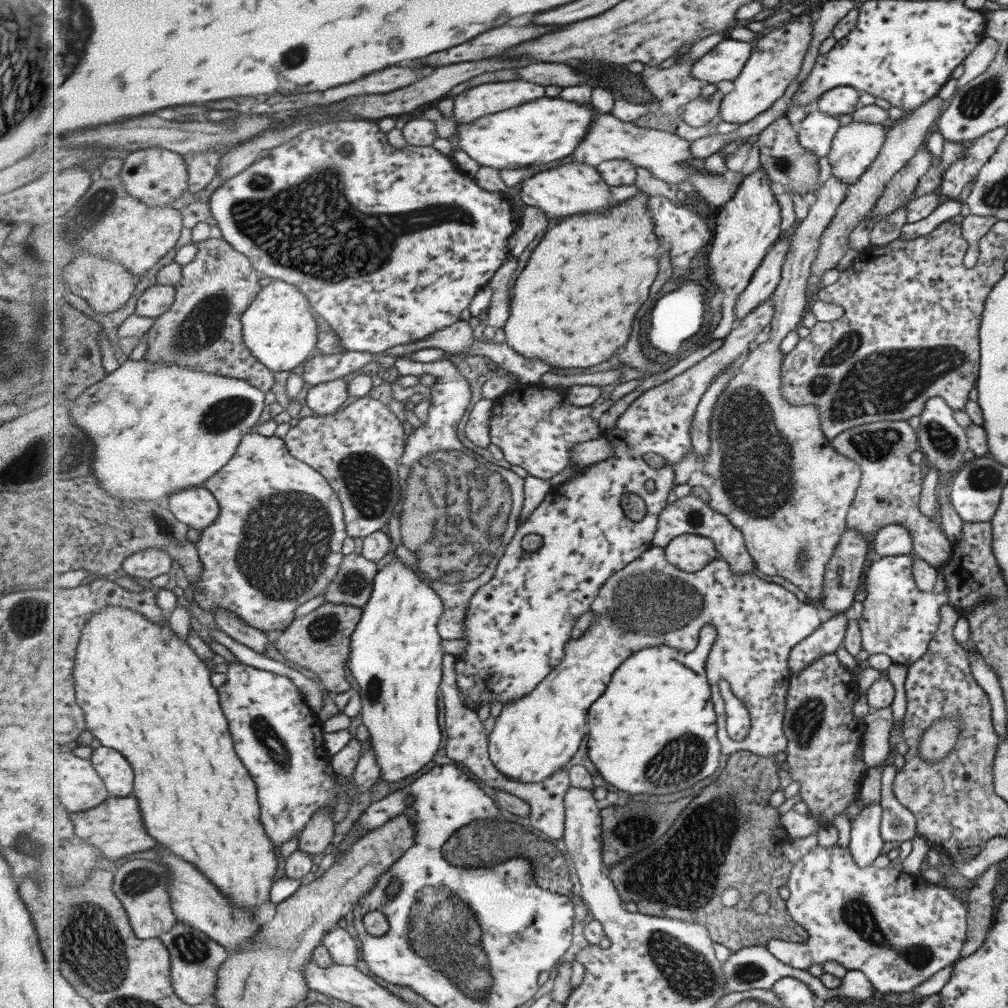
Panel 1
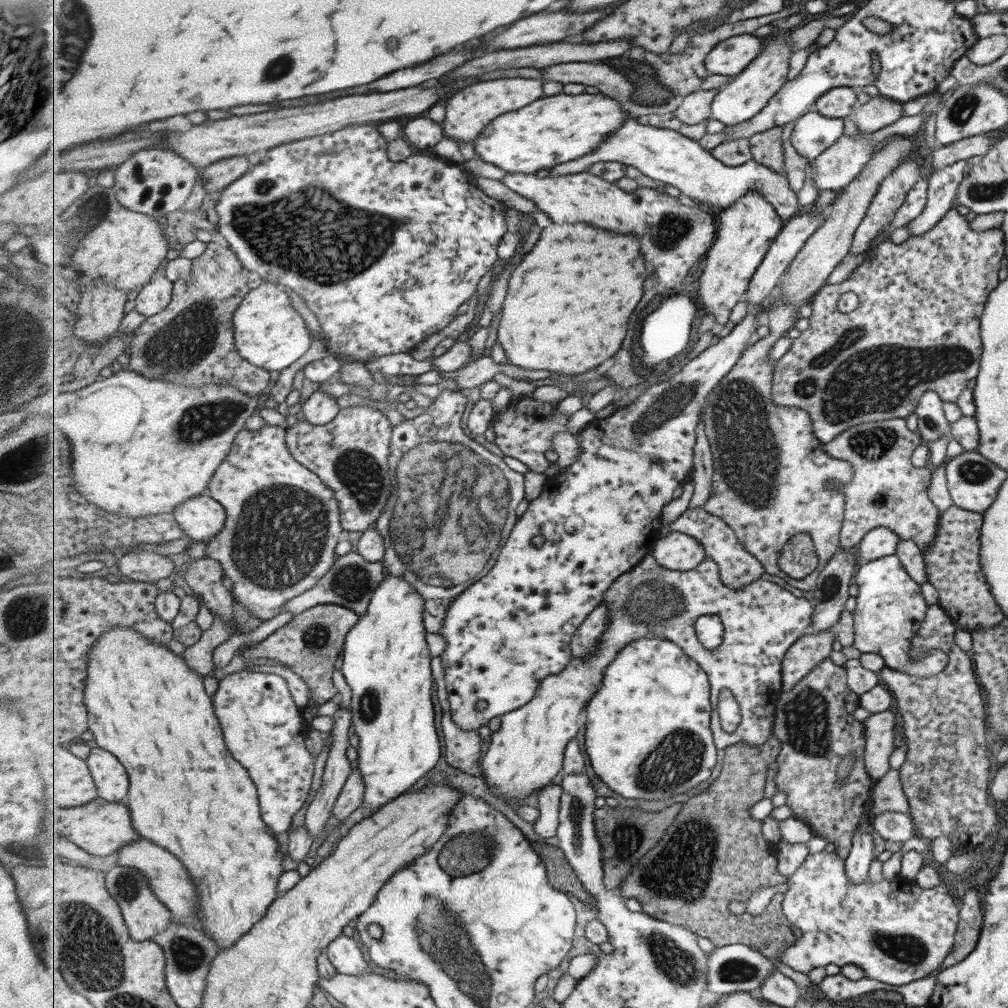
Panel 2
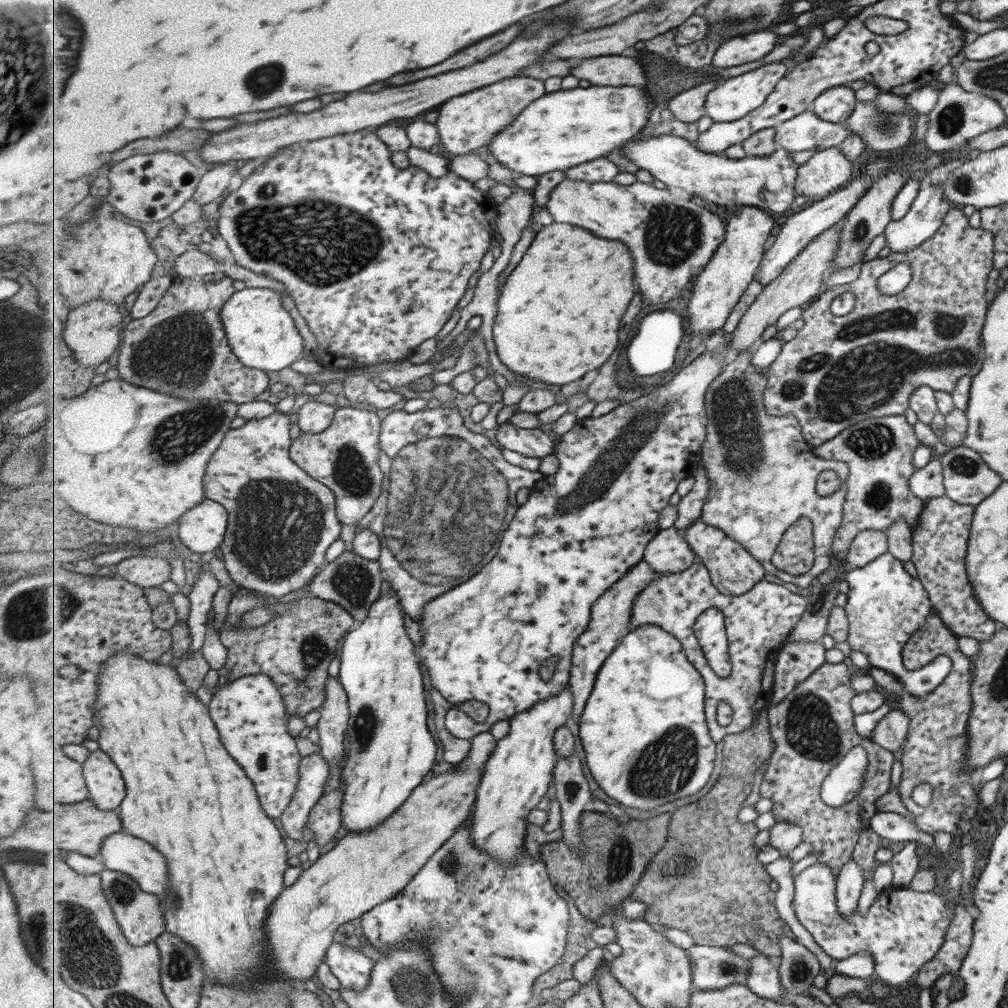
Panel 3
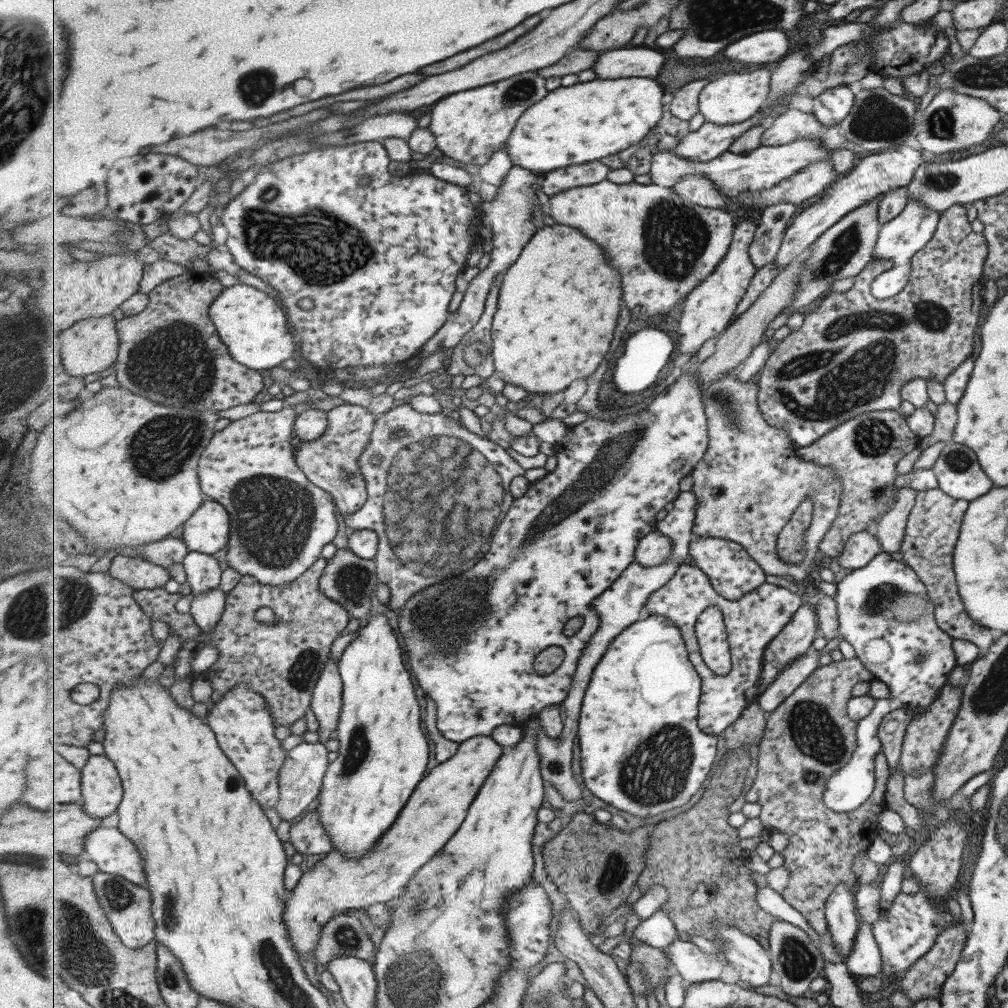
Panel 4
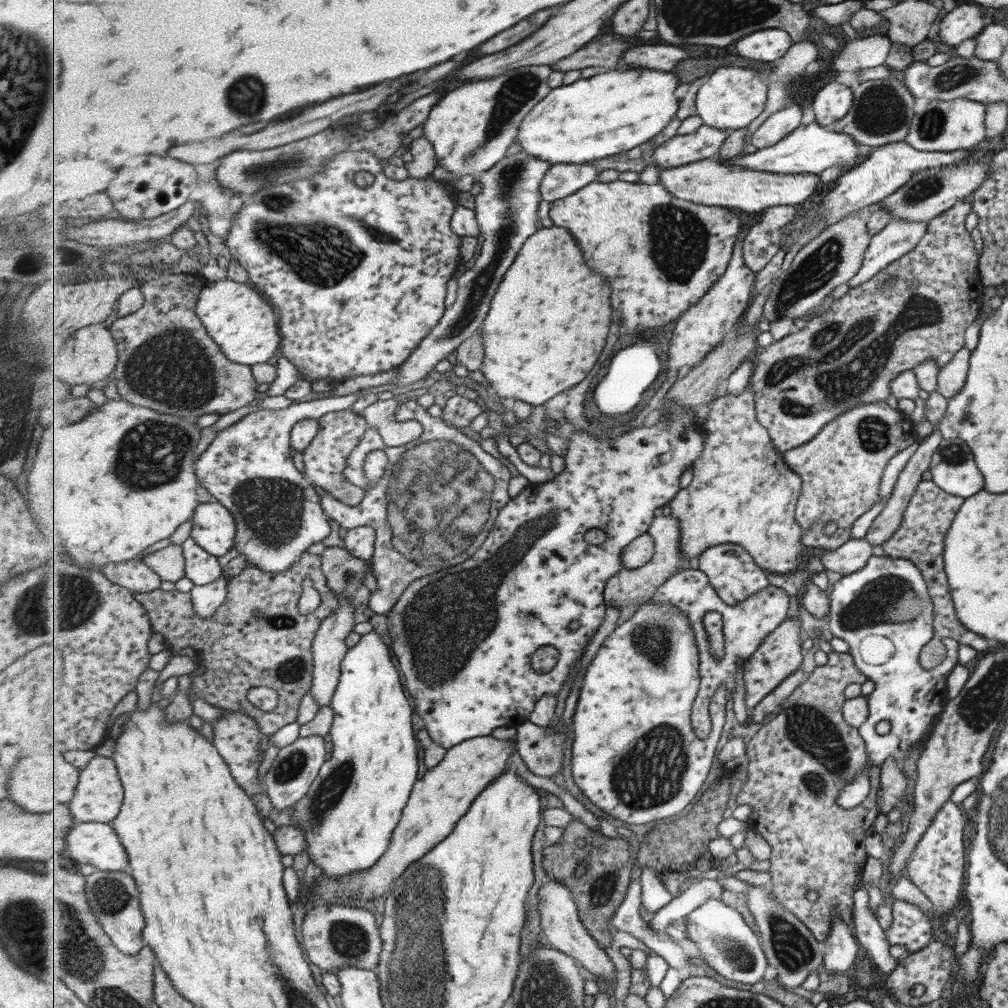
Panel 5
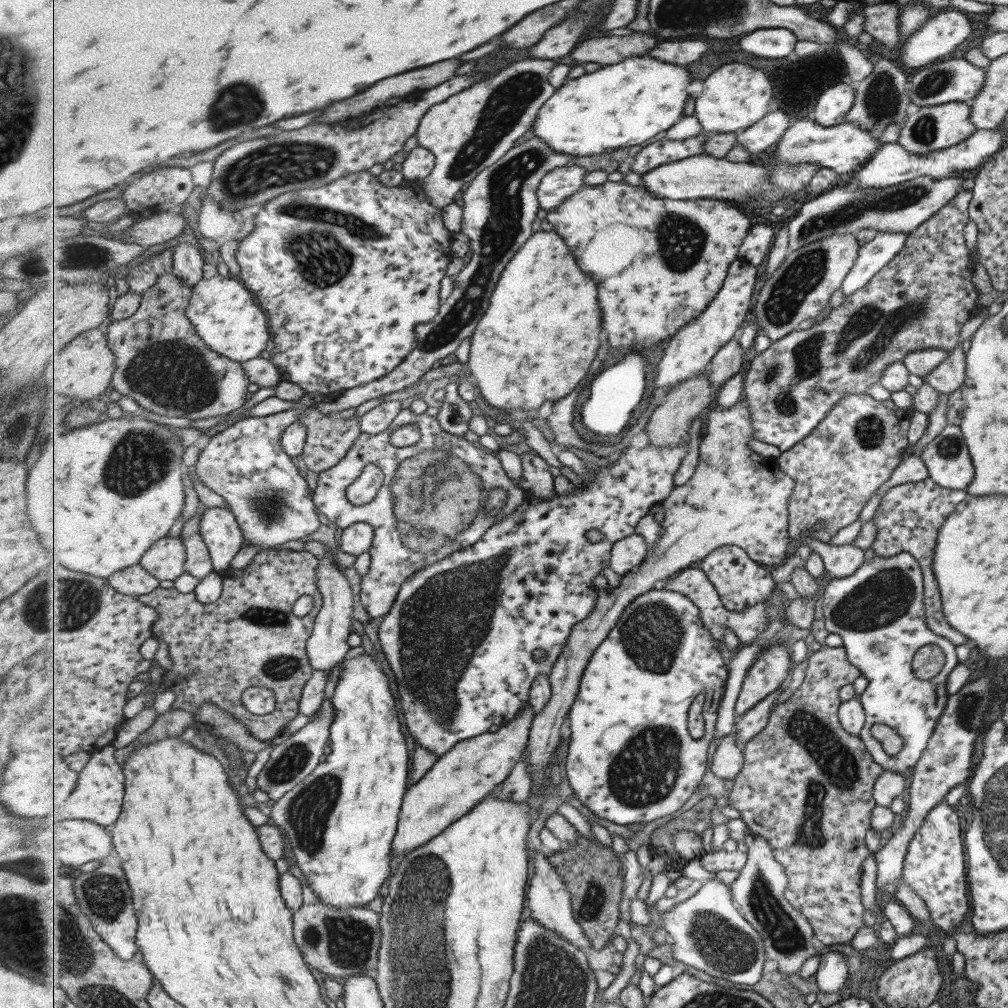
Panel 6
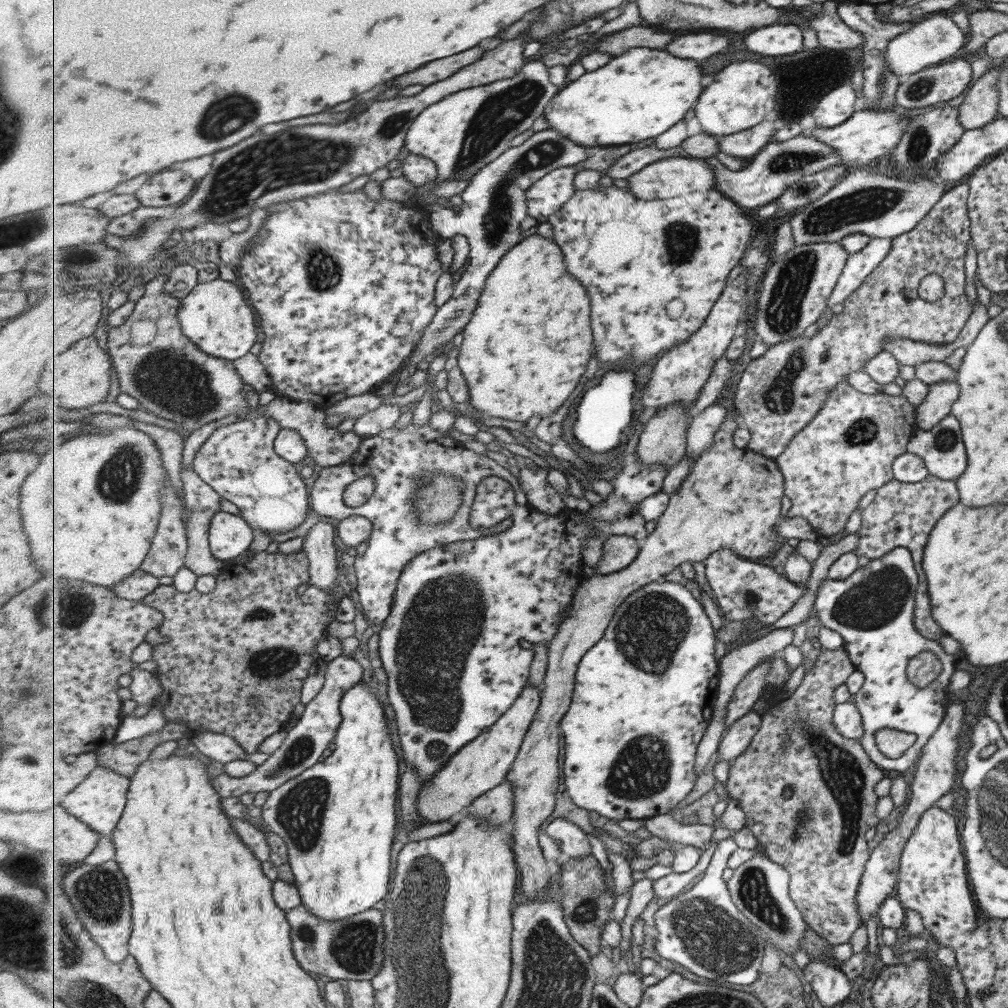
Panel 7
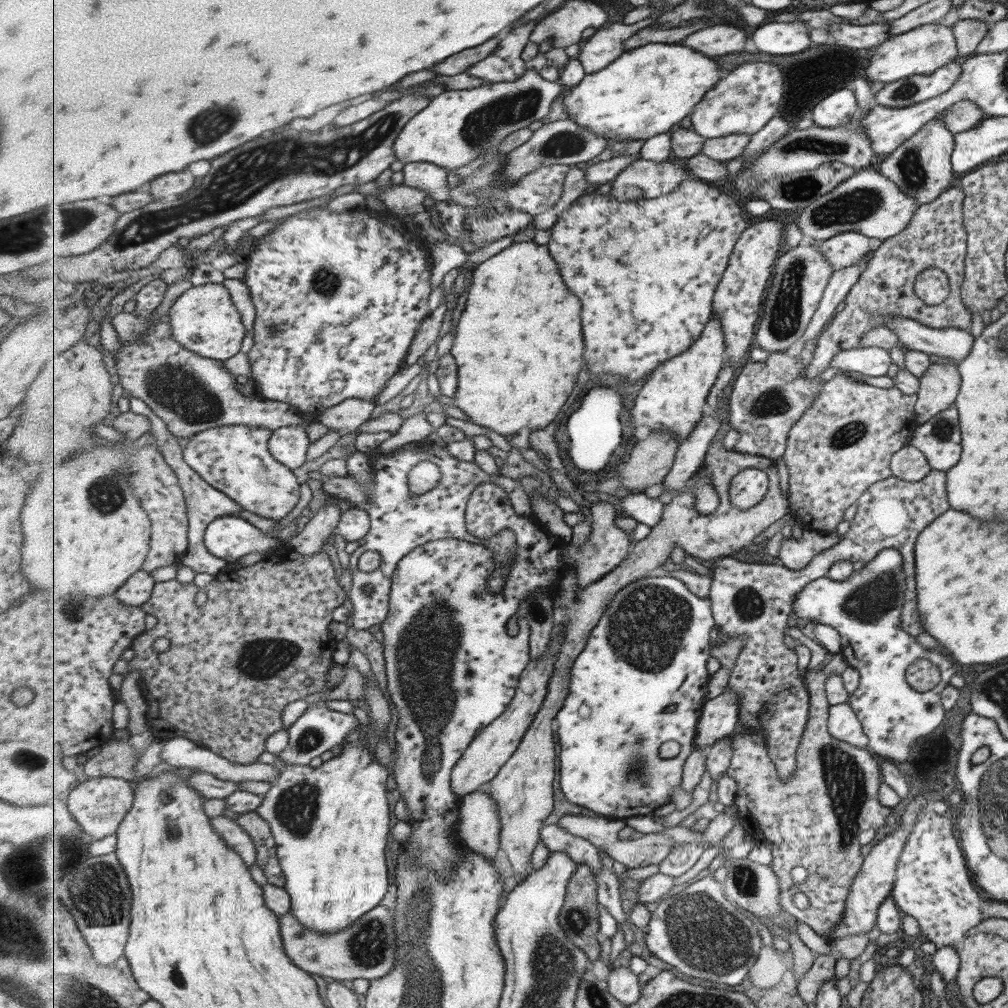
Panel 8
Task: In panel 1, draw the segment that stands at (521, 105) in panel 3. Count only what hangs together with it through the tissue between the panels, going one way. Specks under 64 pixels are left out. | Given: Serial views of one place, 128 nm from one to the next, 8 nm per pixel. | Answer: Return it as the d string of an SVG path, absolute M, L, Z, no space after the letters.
M513 80L513 82L491 82L475 86L454 98L455 122L471 123L485 114L501 112L511 106L527 104L535 98L545 96L545 86Z

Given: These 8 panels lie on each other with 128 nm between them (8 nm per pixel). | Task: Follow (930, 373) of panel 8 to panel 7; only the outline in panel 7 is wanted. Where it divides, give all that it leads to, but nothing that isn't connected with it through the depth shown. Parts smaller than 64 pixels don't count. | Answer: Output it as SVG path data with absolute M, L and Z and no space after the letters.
M937 382L929 384L927 396L919 406L914 407L915 427L931 430L945 416L950 414L951 403L959 394L957 382Z

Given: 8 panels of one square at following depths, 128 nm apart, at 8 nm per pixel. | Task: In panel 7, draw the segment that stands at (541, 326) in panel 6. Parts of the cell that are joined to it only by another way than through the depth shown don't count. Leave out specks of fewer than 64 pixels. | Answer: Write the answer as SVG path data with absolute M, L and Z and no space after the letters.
M537 234L531 235L523 240L513 250L509 250L497 268L492 274L489 274L486 290L480 299L480 308L476 310L475 317L463 332L462 346L460 347L458 356L458 365L462 370L467 383L469 383L469 393L471 400L469 404L476 410L487 412L492 417L501 417L509 421L519 421L527 423L529 418L533 416L549 417L555 414L557 409L565 404L565 400L575 392L575 388L579 386L583 374L587 372L587 364L593 358L593 350L595 350L595 336L593 336L593 328L591 328L591 298L587 288L567 270L565 264L565 254L561 250L559 243L554 238L544 238Z

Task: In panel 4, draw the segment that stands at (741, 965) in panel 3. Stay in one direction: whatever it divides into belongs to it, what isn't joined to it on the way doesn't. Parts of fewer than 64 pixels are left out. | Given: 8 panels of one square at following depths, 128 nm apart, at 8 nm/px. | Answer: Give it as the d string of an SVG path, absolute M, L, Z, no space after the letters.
M679 939L667 946L665 951L669 953L676 972L682 977L681 985L684 990L699 982L721 980L726 965L721 955L713 958L699 946Z

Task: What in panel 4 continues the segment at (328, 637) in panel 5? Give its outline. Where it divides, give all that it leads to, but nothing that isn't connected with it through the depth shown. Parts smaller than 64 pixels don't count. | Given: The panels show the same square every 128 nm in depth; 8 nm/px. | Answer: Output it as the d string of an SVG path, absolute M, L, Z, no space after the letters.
M329 658L311 700L312 710L320 722L321 744L327 744L331 738L335 738L343 712L343 690L344 682L339 664Z

